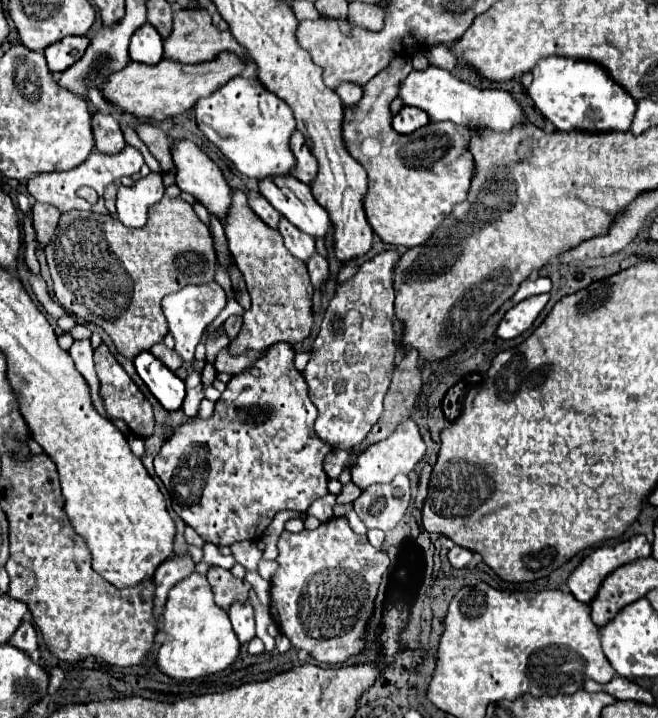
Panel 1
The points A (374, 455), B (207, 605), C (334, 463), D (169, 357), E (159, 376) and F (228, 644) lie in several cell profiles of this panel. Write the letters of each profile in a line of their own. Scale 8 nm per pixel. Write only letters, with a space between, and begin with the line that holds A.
A
B F
C
D
E

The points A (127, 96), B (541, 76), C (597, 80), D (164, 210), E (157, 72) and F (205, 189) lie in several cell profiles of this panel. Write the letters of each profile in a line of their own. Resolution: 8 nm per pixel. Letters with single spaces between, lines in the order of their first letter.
A E
B C
D
F

